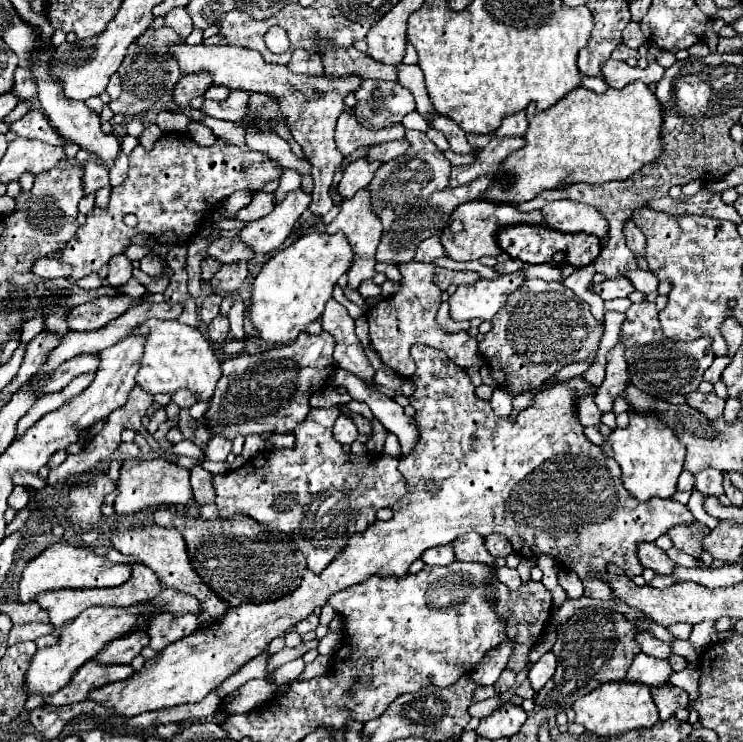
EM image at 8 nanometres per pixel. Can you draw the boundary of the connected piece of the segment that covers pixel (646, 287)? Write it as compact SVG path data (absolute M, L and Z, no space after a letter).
M640 267L628 271L626 277L632 279L632 285L634 285L638 291L646 293L646 295L652 293L652 291L656 291L656 287L658 287L658 283L660 283L652 271L642 271Z

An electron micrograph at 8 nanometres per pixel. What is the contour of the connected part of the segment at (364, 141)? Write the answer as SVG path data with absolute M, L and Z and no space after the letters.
M344 111L338 119L338 125L334 131L334 141L342 155L350 155L358 147L376 145L376 143L384 143L384 141L392 141L392 139L404 139L404 135L406 135L404 125L392 125L388 129L370 131L370 129L364 129L358 125L354 113Z

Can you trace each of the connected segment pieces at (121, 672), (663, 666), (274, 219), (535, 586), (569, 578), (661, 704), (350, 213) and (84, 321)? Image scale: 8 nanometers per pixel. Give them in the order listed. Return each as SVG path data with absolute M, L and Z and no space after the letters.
M86 663L82 665L68 685L64 685L58 693L44 697L44 703L52 705L64 705L64 703L76 703L84 701L94 687L102 687L106 683L122 681L134 675L134 669L130 665L96 665Z
M638 653L626 673L626 681L656 687L656 685L662 685L664 681L668 681L670 673L672 673L672 667L666 659L656 659L646 653Z
M302 189L296 193L288 193L288 197L274 207L274 211L258 221L246 223L244 229L238 231L238 239L254 251L254 255L268 255L278 251L282 243L294 231L296 219L308 209L310 195Z
M498 579L494 581L494 593L490 593L490 595L496 597L496 613L500 613L500 617L504 617L508 621L506 635L510 639L516 639L514 653L510 655L506 667L520 673L528 665L528 651L540 641L540 637L544 633L544 625L546 625L546 619L550 617L550 609L552 609L552 595L540 581L538 583L526 581L516 591L512 591L506 585L502 585Z
M562 569L562 571L558 573L558 581L560 581L560 585L566 589L566 593L568 593L570 599L580 599L580 597L582 597L582 581L578 579L576 573Z
M656 687L656 689L650 689L650 691L652 691L652 699L654 699L654 703L660 711L662 721L672 717L676 713L676 709L686 709L688 707L688 693L684 689Z
M366 189L356 193L352 199L344 199L338 217L326 227L326 233L336 233L336 231L346 235L346 239L354 251L354 261L352 261L352 267L348 269L348 287L358 289L364 279L374 277L374 265L376 265L374 255L376 255L376 247L382 237L382 223L378 221L376 213L372 213L372 205L370 205Z
M128 295L98 297L94 301L78 305L78 307L74 307L70 311L70 315L66 317L68 329L70 331L94 331L94 329L100 329L100 327L108 325L108 321L112 321L112 317L118 317L120 313L124 313L124 309L128 309L134 303L136 301L132 297L128 297Z

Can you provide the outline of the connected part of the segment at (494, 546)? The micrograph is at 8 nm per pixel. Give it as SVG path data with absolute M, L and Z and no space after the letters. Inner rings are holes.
M500 533L488 535L488 537L484 539L484 547L486 547L488 553L494 555L494 557L508 557L508 555L512 553L510 541L508 541L504 535L500 535Z

